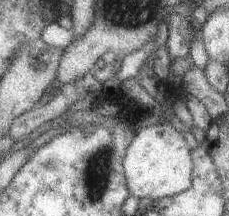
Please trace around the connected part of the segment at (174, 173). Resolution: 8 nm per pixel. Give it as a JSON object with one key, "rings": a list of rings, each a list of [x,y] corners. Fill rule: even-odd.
{"rings":[[[163,124],[142,127],[138,130],[125,160],[129,186],[133,196],[141,200],[155,200],[176,196],[192,188],[195,160],[193,149],[184,134],[172,125]]]}

